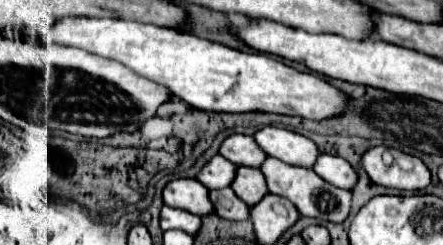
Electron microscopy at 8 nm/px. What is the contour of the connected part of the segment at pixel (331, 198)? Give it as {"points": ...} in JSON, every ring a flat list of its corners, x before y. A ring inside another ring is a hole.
{"points":[[268,157,260,169,262,169,262,173,268,181,270,193,290,199,304,217,326,219,330,223,342,223,348,217,350,205,352,205,352,191,338,189,338,187,326,183,312,169,294,167,294,165,288,165,288,163,280,161,280,159,274,159,274,157]]}

